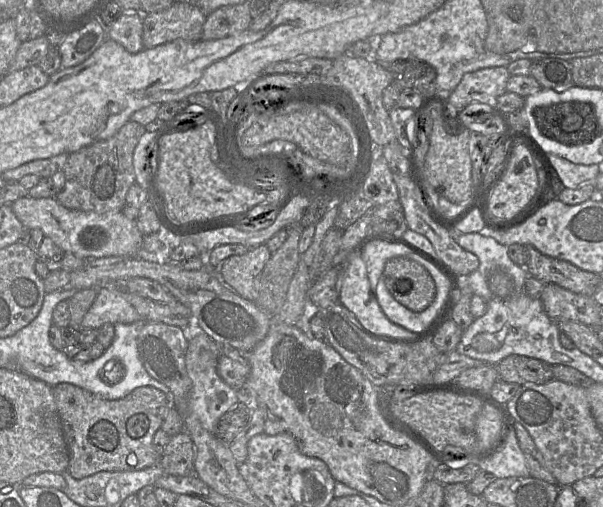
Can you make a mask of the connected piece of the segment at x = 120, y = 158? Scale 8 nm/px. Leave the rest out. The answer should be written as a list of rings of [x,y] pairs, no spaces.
[[[128,121],[110,138],[70,153],[63,170],[65,186],[56,194],[58,202],[72,210],[96,213],[122,211],[127,192],[136,183],[133,168],[134,149],[145,132],[145,126]]]

